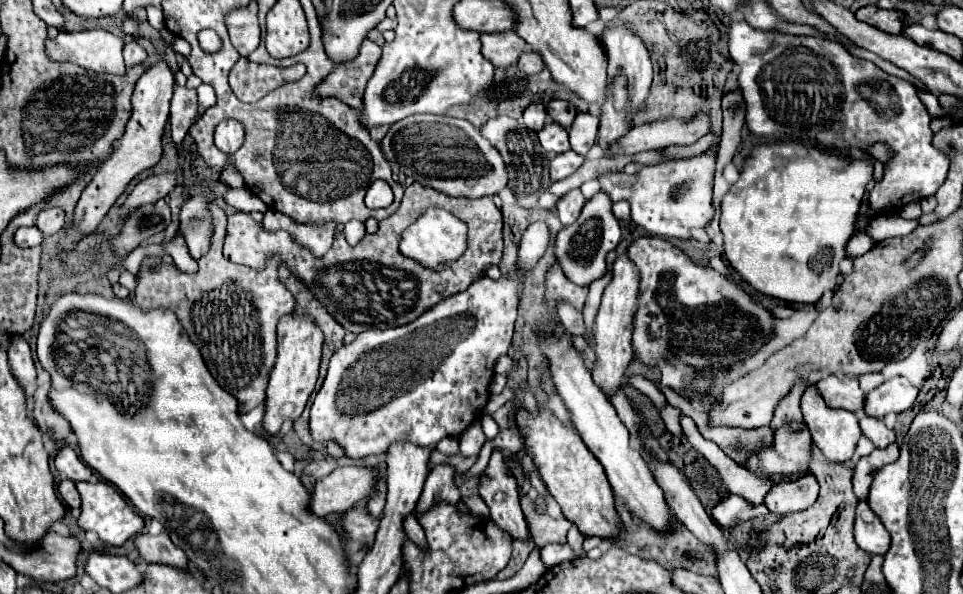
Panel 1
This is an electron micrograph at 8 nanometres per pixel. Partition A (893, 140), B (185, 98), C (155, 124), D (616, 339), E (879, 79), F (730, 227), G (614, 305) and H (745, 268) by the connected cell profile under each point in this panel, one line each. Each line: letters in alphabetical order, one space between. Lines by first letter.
A E
B
C
D G
F H

